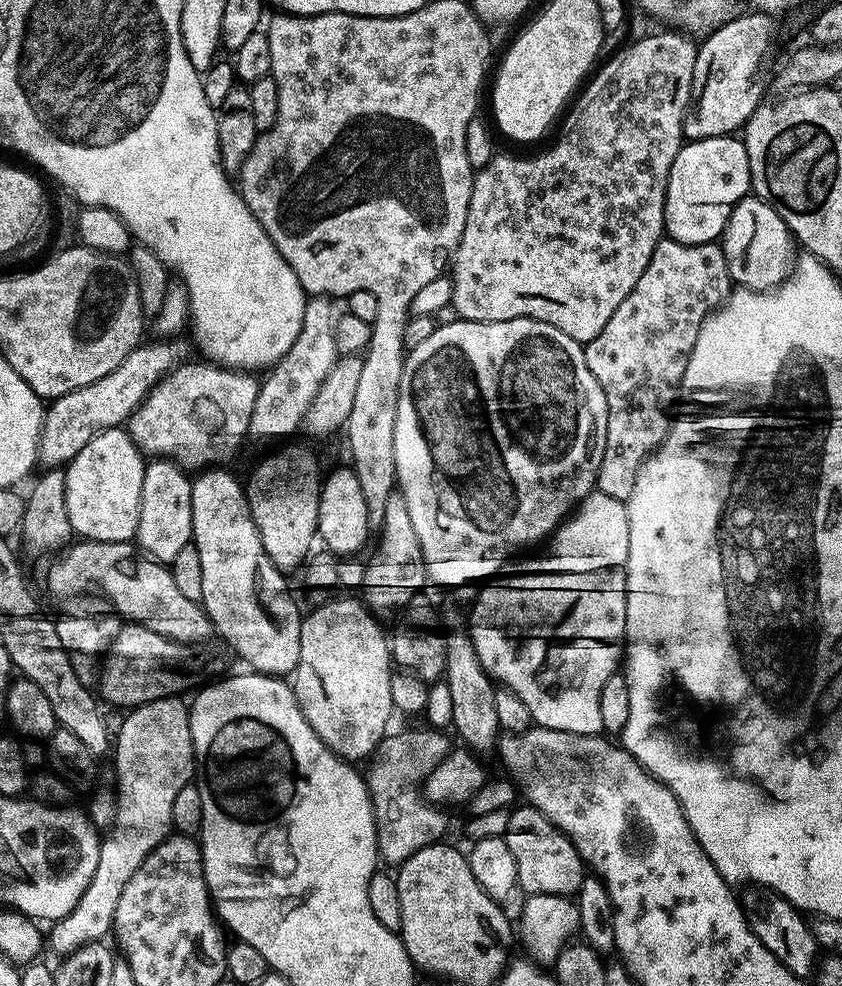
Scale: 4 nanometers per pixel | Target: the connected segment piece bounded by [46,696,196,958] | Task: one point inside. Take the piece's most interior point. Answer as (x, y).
(155, 756)

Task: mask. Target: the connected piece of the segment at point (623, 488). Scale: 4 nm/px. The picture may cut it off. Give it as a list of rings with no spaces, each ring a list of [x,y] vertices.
[[[662,239],[646,270],[642,270],[642,278],[638,278],[634,290],[626,294],[626,302],[622,302],[622,306],[614,310],[610,322],[602,326],[602,334],[583,345],[586,366],[590,366],[590,374],[598,378],[598,386],[602,386],[602,394],[606,394],[608,407],[606,450],[602,454],[602,462],[596,475],[595,491],[610,494],[610,498],[628,501],[634,490],[638,470],[668,437],[668,430],[674,423],[674,416],[668,411],[671,410],[672,403],[680,392],[680,383],[688,372],[700,328],[709,315],[727,301],[733,288],[734,281],[728,272],[724,250],[719,243],[683,244],[677,240]]]

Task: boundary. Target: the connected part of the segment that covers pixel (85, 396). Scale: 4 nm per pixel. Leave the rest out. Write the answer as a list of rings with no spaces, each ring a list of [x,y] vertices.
[[[176,342],[158,343],[162,344],[141,343],[110,374],[98,378],[98,382],[90,382],[90,386],[62,394],[47,405],[39,450],[39,463],[45,469],[67,466],[78,450],[82,450],[82,446],[86,446],[86,442],[93,440],[98,433],[121,427],[148,397],[153,386],[185,359],[182,345],[172,344]]]

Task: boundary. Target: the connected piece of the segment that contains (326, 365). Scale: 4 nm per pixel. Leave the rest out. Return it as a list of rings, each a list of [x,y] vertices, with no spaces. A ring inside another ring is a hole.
[[[335,295],[313,296],[302,314],[302,330],[288,353],[271,365],[268,377],[260,380],[258,398],[254,398],[254,414],[250,414],[249,437],[256,440],[280,440],[301,431],[304,415],[314,402],[314,394],[326,382],[326,374],[336,364],[336,331],[346,308]]]

